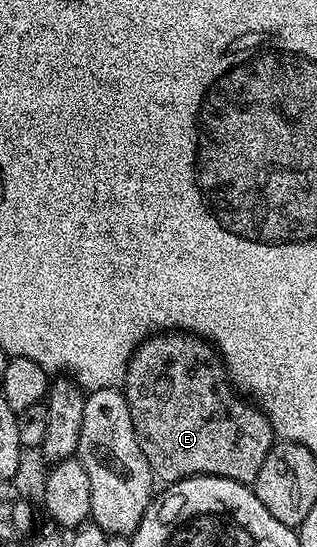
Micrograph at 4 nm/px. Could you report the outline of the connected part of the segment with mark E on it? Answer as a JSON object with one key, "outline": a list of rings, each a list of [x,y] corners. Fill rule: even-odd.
{"outline":[[[167,331],[150,335],[137,347],[137,352],[131,357],[127,365],[127,373],[123,384],[127,409],[131,409],[131,425],[135,429],[135,441],[139,441],[139,449],[143,449],[143,457],[147,457],[147,465],[153,470],[154,480],[162,484],[178,483],[181,479],[190,479],[196,475],[214,475],[230,479],[236,483],[251,485],[255,477],[259,477],[259,469],[263,461],[267,461],[267,453],[273,447],[275,436],[273,426],[269,424],[269,416],[260,407],[254,405],[248,398],[242,397],[237,388],[229,381],[229,372],[225,369],[225,363],[217,354],[217,348],[207,339],[199,335],[191,335],[184,331]]]}

